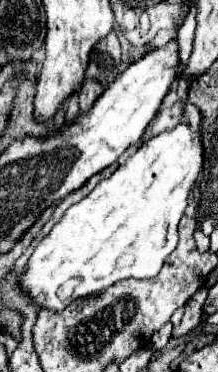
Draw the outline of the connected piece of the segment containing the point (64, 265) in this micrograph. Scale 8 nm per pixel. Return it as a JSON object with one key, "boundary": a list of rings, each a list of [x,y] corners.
{"boundary":[[[178,124],[170,132],[162,132],[144,142],[124,166],[110,178],[102,180],[86,198],[70,206],[62,220],[54,224],[50,234],[32,252],[24,274],[18,278],[22,294],[30,298],[36,308],[62,312],[70,302],[98,294],[104,288],[126,278],[154,278],[168,254],[178,244],[178,222],[184,216],[186,200],[202,172],[202,142],[194,138],[190,126]]]}

